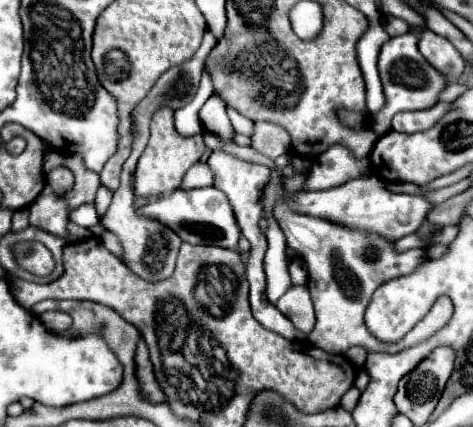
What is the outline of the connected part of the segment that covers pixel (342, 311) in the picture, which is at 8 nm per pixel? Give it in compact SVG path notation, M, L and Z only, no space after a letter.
M277 205L273 215L287 237L287 245L301 255L307 267L307 273L309 273L307 287L311 291L311 299L317 315L317 325L309 335L309 341L315 343L319 349L327 353L343 355L347 349L359 345L359 347L365 347L367 353L399 353L401 349L427 341L451 319L451 313L453 313L451 299L439 297L431 307L431 311L427 313L427 317L419 321L411 333L403 337L405 345L403 343L383 345L367 331L363 321L371 295L383 283L411 273L421 261L427 259L427 253L423 249L409 249L405 253L395 253L391 249L391 243L377 235L353 231L325 219L297 215L297 213L291 213L285 205Z

